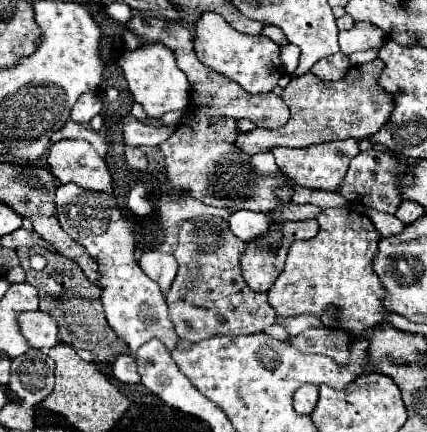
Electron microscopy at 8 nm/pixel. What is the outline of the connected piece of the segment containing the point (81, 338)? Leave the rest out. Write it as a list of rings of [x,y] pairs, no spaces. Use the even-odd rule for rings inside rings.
[[[33,246],[33,248],[19,248],[17,256],[21,260],[21,268],[27,274],[27,284],[35,286],[39,290],[39,310],[49,312],[55,316],[59,324],[59,340],[69,342],[75,348],[85,348],[97,354],[99,362],[113,362],[117,354],[127,354],[129,348],[125,342],[119,342],[115,332],[109,328],[101,304],[101,288],[95,286],[93,282],[87,280],[83,270],[69,258],[51,252],[43,246]],[[31,254],[41,254],[47,258],[47,268],[41,272],[35,272],[29,266],[29,256]]]

